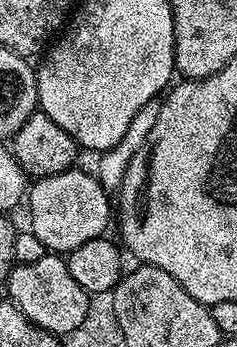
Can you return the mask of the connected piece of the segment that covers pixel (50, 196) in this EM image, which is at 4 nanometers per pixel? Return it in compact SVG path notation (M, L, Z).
M79 167L66 169L64 173L54 173L48 177L40 177L30 186L25 197L25 206L31 212L29 231L37 239L41 239L44 250L56 255L66 255L71 250L81 247L81 243L89 243L89 239L97 239L108 232L107 224L113 221L113 201L101 187L98 176L94 172L82 173Z

